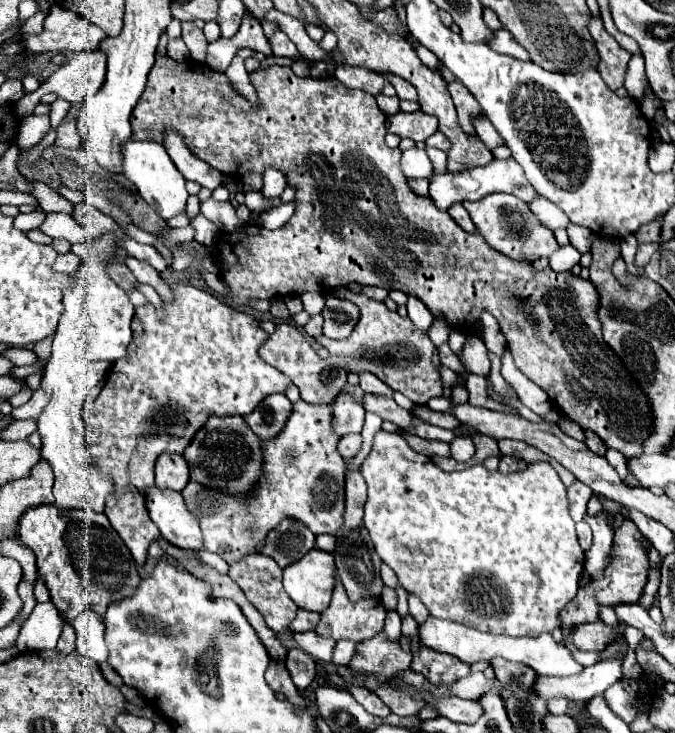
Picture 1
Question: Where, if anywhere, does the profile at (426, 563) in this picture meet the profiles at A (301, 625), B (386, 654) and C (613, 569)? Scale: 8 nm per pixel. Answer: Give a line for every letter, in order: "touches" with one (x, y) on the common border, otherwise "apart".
A: apart
B: apart
C: touches (565, 605)

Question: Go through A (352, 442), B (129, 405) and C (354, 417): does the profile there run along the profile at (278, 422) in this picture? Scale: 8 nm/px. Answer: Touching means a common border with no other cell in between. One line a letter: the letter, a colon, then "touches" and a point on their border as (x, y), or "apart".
A: apart
B: touches (261, 401)
C: apart

